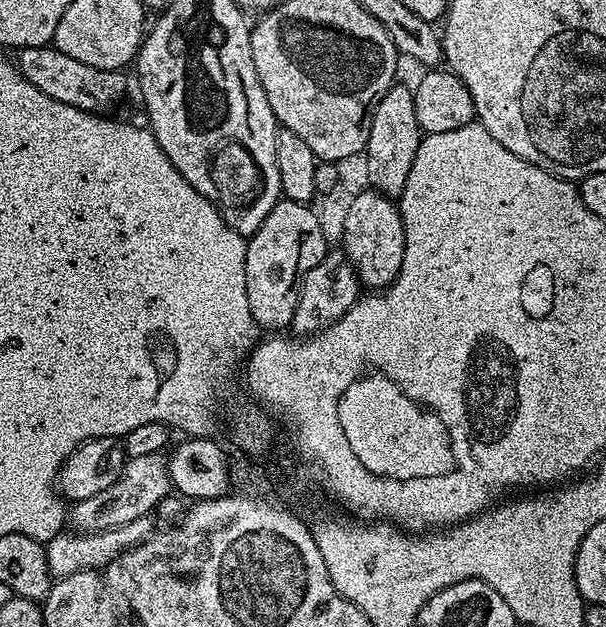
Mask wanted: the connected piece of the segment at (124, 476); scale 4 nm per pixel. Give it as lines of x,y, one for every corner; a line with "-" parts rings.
163,452
127,458
123,463
123,471
119,473
119,478
113,484
109,484
105,492
97,492
97,496
89,496
70,507
70,529
81,534
96,534
102,530
121,528
138,518
148,517
152,513
150,510
167,493
172,493
173,487
167,460
168,455

